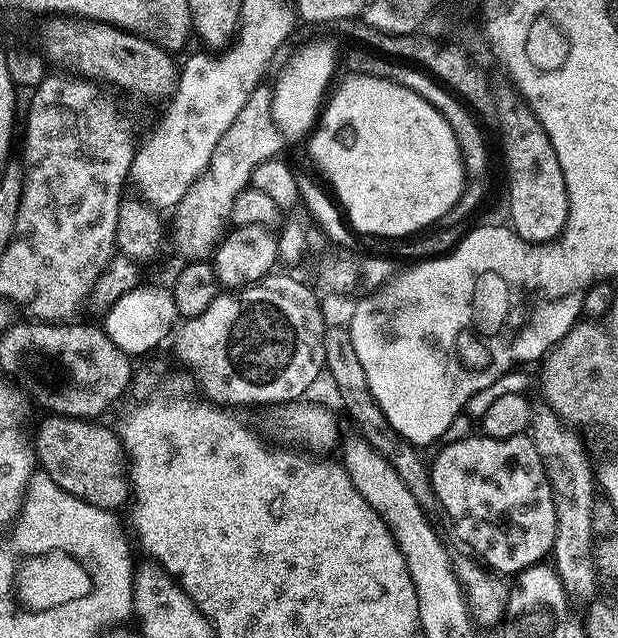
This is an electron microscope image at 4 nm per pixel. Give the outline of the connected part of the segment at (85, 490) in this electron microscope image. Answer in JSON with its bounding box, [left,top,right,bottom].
[32,416,128,511]

